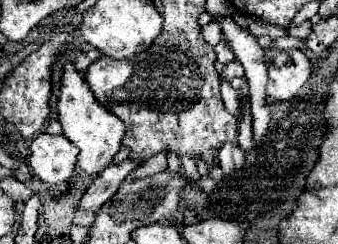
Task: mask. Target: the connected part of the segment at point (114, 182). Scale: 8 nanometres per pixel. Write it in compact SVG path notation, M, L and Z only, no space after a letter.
M125 160L121 164L109 164L93 182L91 186L87 188L87 192L83 194L81 202L77 204L75 212L91 212L91 214L97 214L101 210L101 206L105 202L109 202L117 190L119 190L119 184L123 182L123 178L127 174L131 174L135 168L139 166L139 162L131 162L131 160Z

